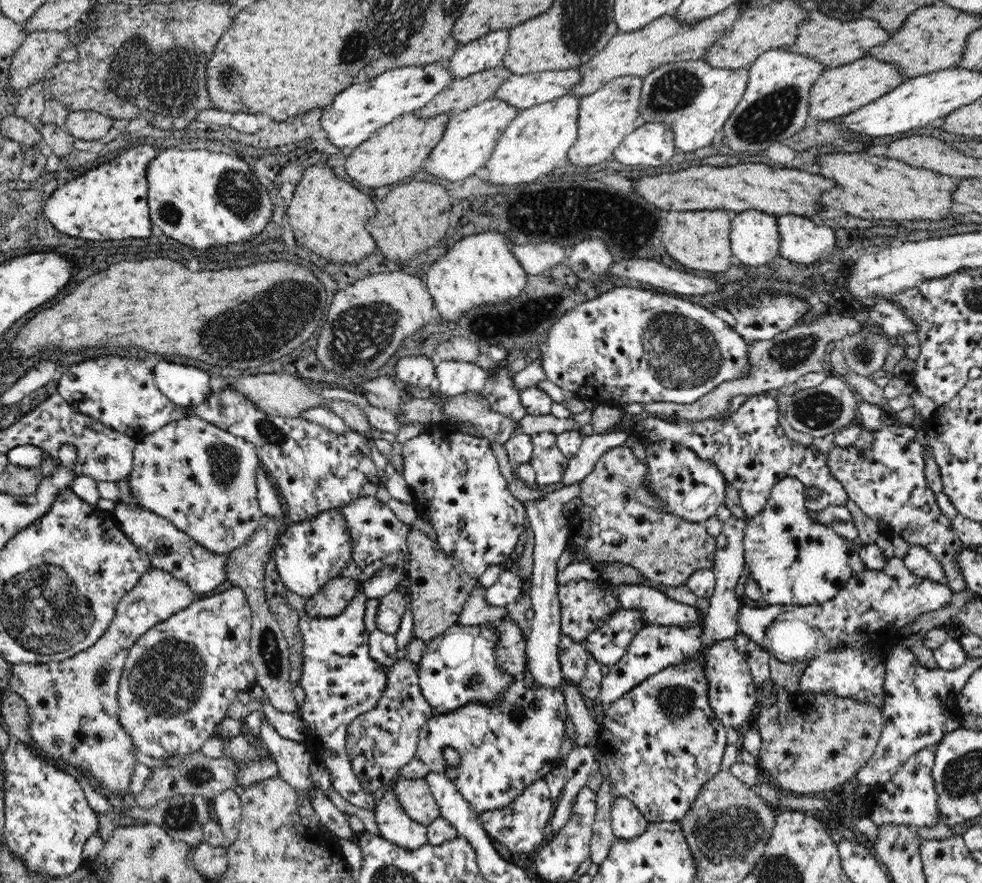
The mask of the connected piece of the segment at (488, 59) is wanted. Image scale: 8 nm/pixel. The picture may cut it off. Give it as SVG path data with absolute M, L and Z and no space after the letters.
M509 31L490 32L460 45L459 49L445 62L452 80L464 79L478 72L501 66L509 47Z

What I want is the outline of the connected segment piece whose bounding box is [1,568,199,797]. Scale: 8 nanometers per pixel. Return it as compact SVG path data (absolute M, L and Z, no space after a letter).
M151 568L142 576L140 583L116 606L116 615L107 634L99 638L94 646L60 662L12 666L9 678L3 682L1 691L16 694L24 701L29 718L29 737L42 757L59 767L72 766L82 773L87 772L98 782L99 789L106 788L118 796L132 796L130 782L132 782L134 768L139 762L135 751L136 743L128 735L120 719L118 692L124 664L130 648L136 644L138 638L156 627L156 624L181 612L198 598L199 596L184 580L175 578L172 573L160 568Z

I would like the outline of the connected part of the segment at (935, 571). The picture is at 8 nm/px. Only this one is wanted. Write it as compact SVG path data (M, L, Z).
M920 544L912 546L904 560L909 570L913 570L918 576L940 585L949 584L943 565L924 546Z

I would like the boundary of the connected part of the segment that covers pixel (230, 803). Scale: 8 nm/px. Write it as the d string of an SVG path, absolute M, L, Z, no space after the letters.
M228 789L212 800L212 815L222 827L225 844L231 845L238 838L238 827L241 821L241 802L236 790Z

